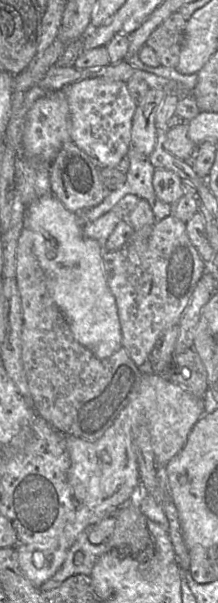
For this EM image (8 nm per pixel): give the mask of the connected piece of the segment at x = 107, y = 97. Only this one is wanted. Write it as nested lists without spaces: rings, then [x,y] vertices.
[[[97,77],[67,85],[63,91],[70,111],[71,141],[90,157],[98,169],[116,166],[129,151],[137,106],[126,83]]]

